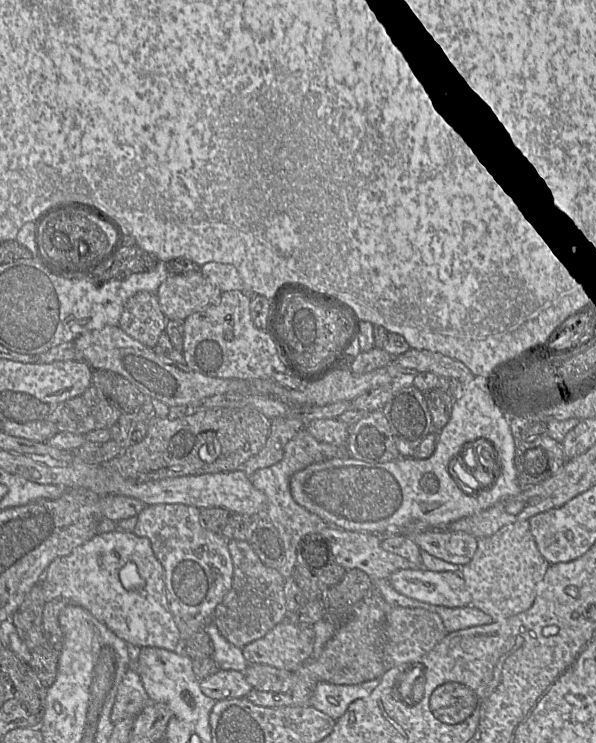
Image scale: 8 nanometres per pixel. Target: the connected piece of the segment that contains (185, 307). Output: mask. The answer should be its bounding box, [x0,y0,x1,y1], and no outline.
[157,267,222,321]

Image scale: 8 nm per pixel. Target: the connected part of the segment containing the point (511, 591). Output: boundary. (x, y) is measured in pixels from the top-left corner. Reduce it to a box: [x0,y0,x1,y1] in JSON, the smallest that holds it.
[459,520,549,621]

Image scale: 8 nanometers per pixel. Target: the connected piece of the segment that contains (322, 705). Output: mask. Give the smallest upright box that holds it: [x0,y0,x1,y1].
[309,678,380,720]

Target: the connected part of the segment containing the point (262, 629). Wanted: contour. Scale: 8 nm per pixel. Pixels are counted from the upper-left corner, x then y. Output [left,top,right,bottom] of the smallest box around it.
[213,540,287,649]

